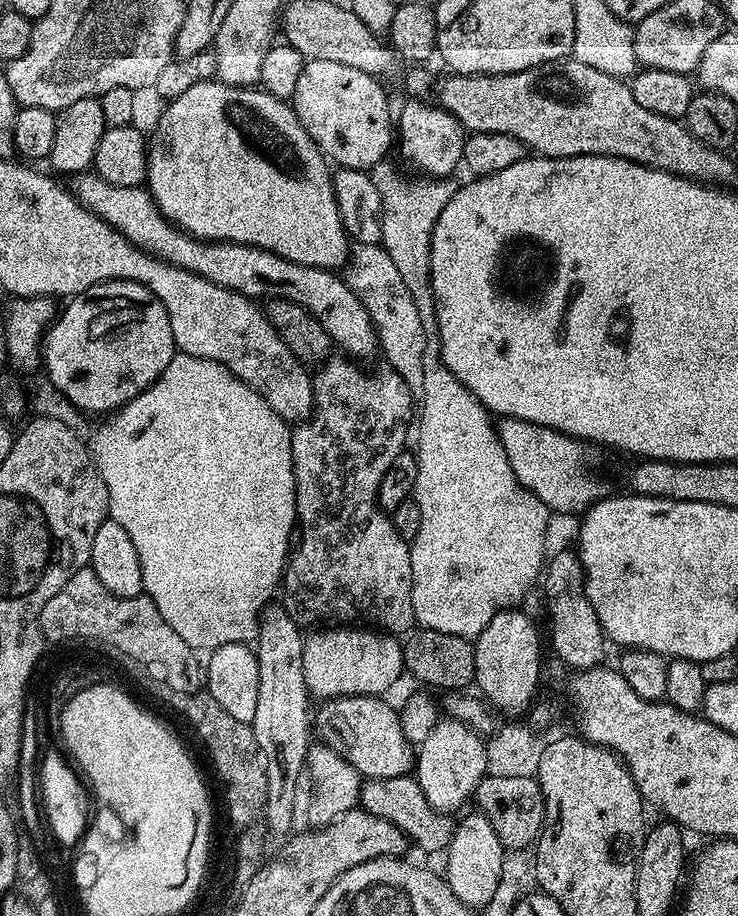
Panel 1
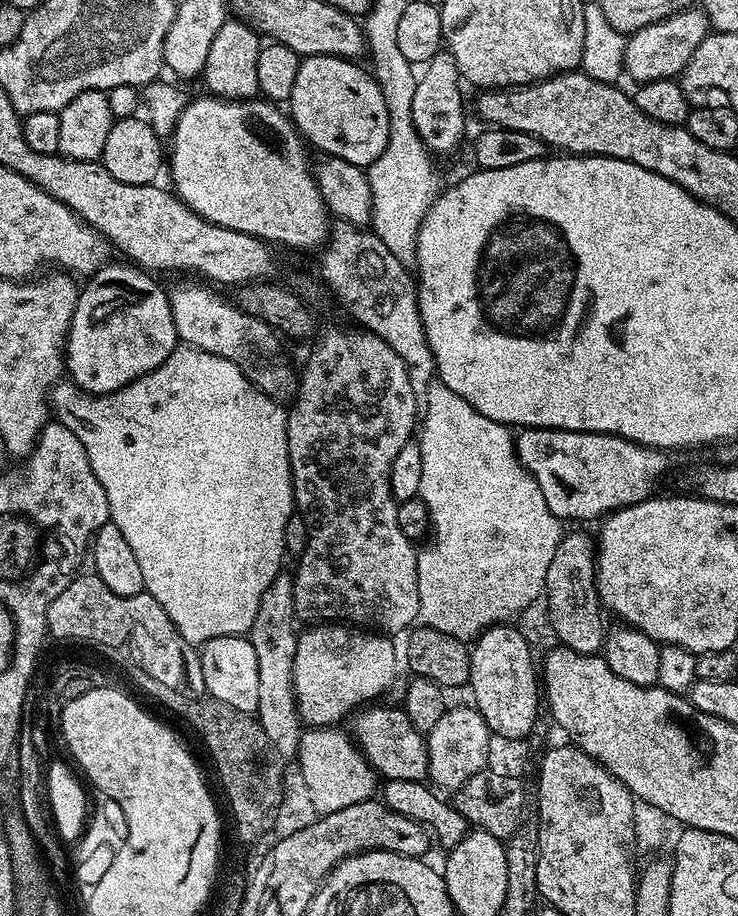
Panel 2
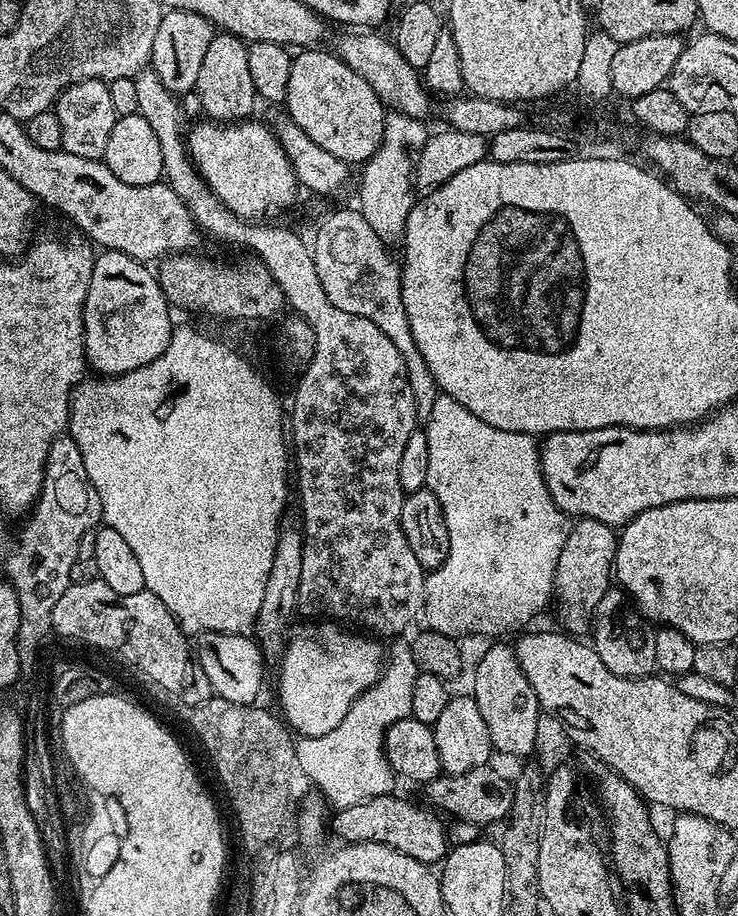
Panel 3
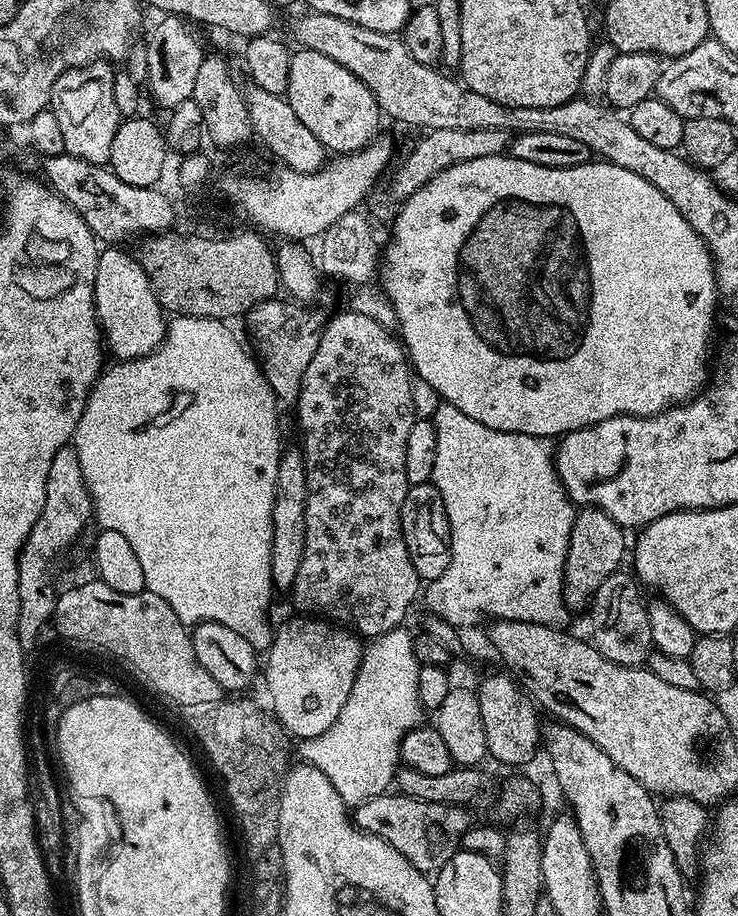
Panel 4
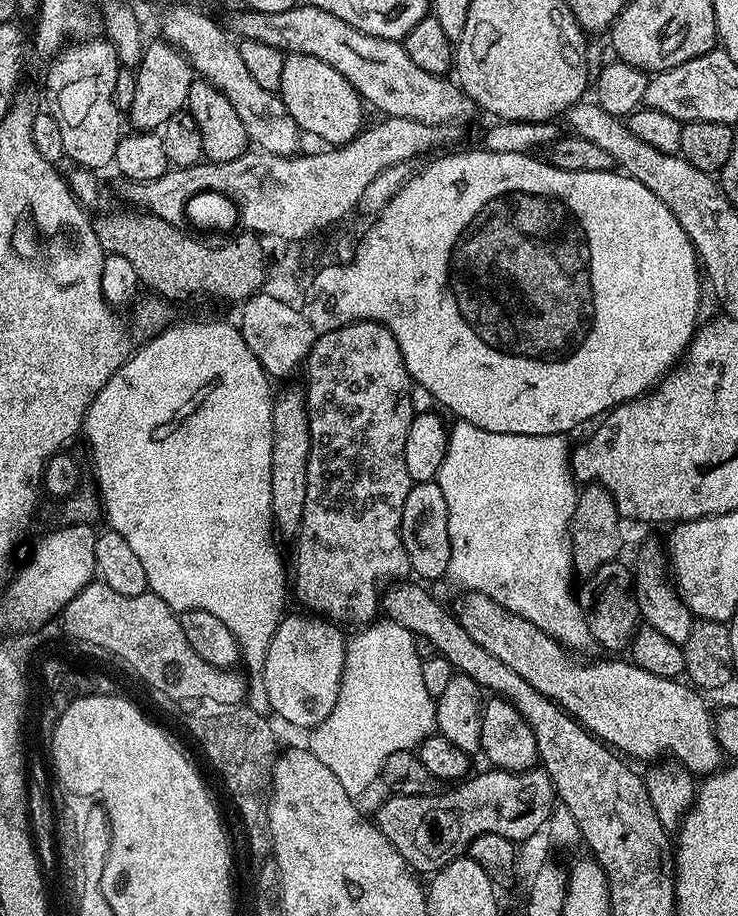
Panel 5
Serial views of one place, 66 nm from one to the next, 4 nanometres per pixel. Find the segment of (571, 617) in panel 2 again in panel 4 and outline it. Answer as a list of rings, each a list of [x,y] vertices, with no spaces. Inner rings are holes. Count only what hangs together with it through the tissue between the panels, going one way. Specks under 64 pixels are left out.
[[[584,506],[577,511],[564,563],[564,604],[569,610],[587,609],[598,586],[602,586],[610,574],[621,571],[623,564],[620,563],[626,560],[624,536],[625,529],[615,524],[601,508]]]

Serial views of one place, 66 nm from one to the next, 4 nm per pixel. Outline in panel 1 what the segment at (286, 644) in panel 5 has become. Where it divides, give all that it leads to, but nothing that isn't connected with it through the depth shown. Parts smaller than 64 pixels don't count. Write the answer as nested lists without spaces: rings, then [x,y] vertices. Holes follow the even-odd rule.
[[[328,626],[325,632],[309,635],[302,650],[302,674],[306,674],[306,686],[317,701],[333,700],[339,696],[383,697],[387,688],[392,688],[405,675],[404,649],[395,635],[359,626]]]

